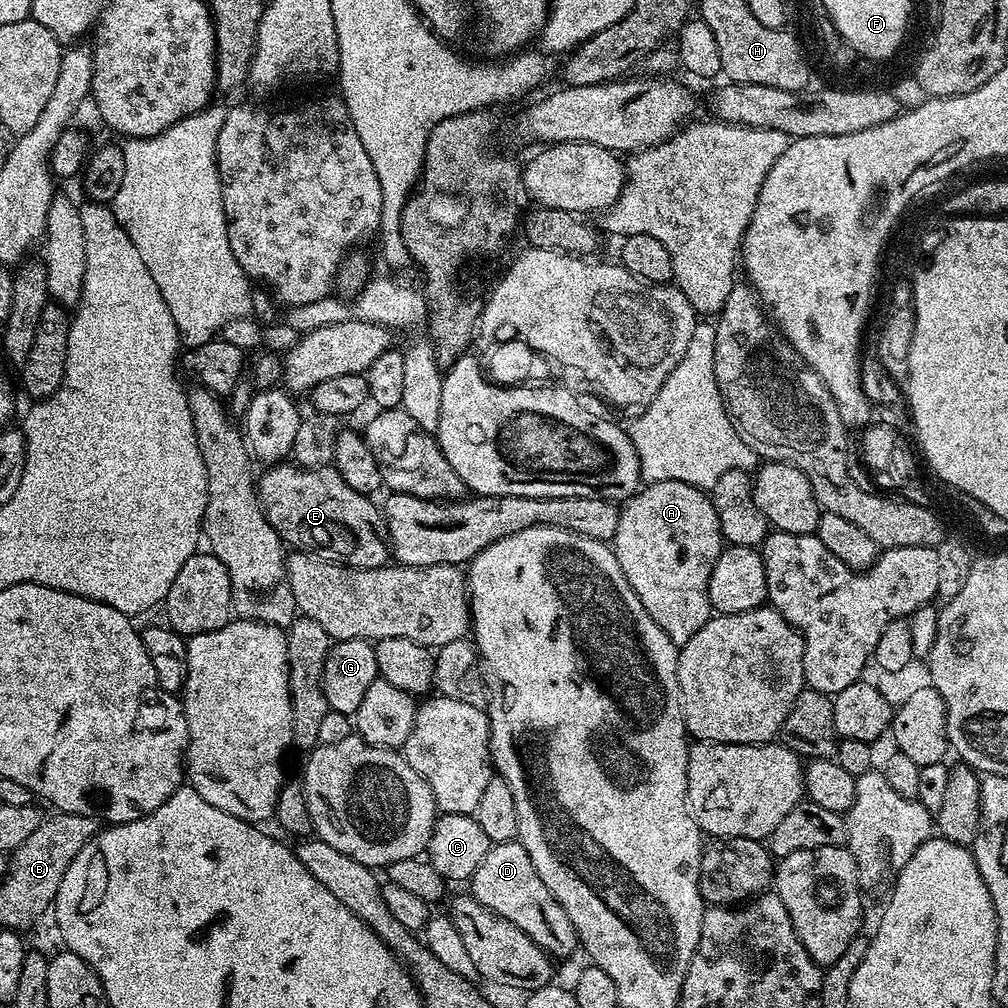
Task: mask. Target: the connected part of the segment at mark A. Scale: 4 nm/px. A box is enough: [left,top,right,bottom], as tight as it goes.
[610,482,726,645]

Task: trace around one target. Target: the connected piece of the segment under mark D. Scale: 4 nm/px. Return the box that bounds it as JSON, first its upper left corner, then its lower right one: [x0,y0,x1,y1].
[470,840,577,958]

